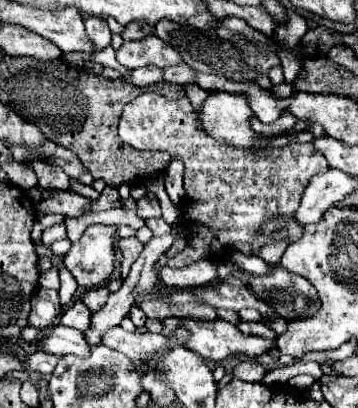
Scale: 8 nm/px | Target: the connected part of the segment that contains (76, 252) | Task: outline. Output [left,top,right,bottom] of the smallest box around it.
[65,226,115,288]

